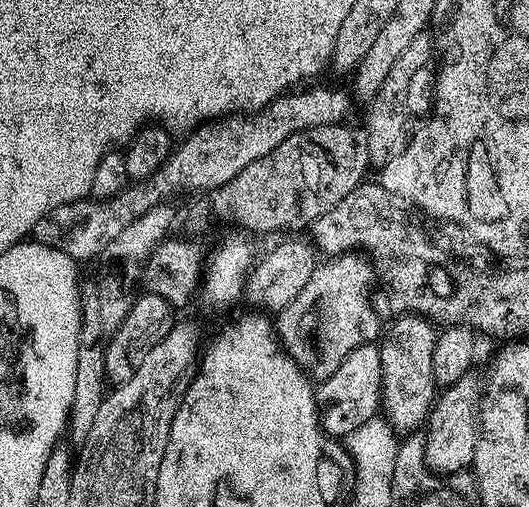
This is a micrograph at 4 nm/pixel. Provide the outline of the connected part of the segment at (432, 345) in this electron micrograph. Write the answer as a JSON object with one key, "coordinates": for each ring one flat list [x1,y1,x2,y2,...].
{"coordinates":[[407,313,394,319,390,331,381,335,378,346,382,369,380,410,396,431,414,432,429,419,430,410,436,401,432,352,436,349,438,330,429,317,422,318,417,313]]}

